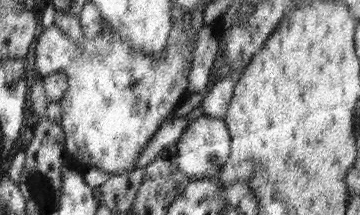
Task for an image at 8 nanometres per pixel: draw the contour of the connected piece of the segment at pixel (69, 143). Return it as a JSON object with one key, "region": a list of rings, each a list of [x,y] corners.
{"region":[[[188,17],[183,18],[178,22],[173,23],[173,32],[171,32],[171,38],[169,39],[169,46],[167,46],[167,50],[163,52],[163,56],[161,58],[153,58],[153,56],[149,56],[149,54],[144,54],[139,50],[135,50],[129,42],[127,42],[126,38],[123,38],[117,31],[111,30],[110,32],[106,32],[106,34],[101,34],[98,39],[85,39],[85,44],[83,46],[79,46],[73,40],[70,40],[67,34],[56,24],[52,24],[47,29],[42,30],[40,36],[37,38],[36,44],[34,44],[32,48],[31,62],[33,67],[33,74],[35,77],[39,77],[41,80],[50,76],[51,74],[57,72],[66,73],[69,76],[69,89],[66,93],[66,98],[64,98],[61,105],[61,125],[65,130],[65,145],[66,145],[66,160],[67,165],[70,168],[74,168],[76,170],[83,170],[83,172],[90,169],[98,169],[103,170],[104,173],[108,173],[110,175],[124,175],[125,173],[130,173],[134,171],[136,168],[136,164],[138,164],[138,158],[140,158],[140,154],[142,154],[142,150],[152,142],[152,138],[156,136],[156,132],[160,130],[160,126],[166,122],[168,116],[171,116],[174,110],[180,104],[185,96],[188,96],[187,88],[188,88],[188,75],[192,66],[195,43],[197,38],[199,37],[199,31],[194,32],[194,29],[190,29],[190,23],[188,22]]]}

